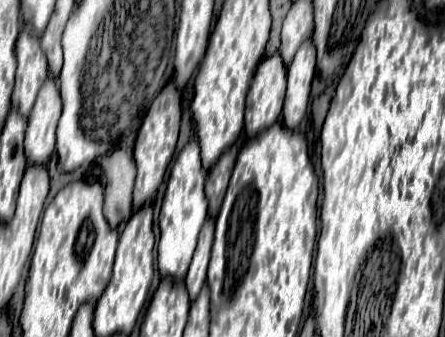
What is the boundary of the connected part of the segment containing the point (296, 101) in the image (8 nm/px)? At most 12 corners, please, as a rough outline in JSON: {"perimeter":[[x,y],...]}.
{"perimeter":[[305,40],[287,68],[283,124],[297,128],[307,112],[315,48]]}

